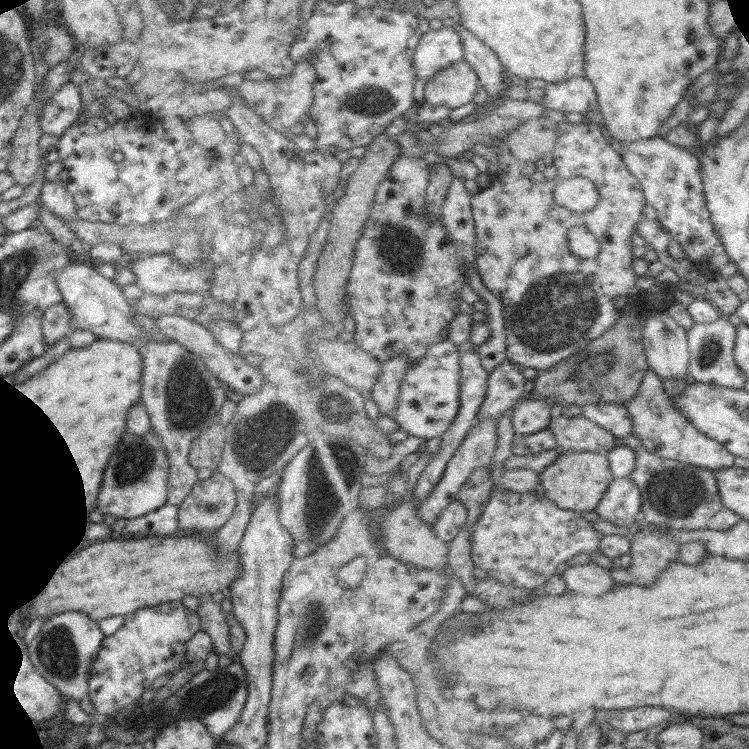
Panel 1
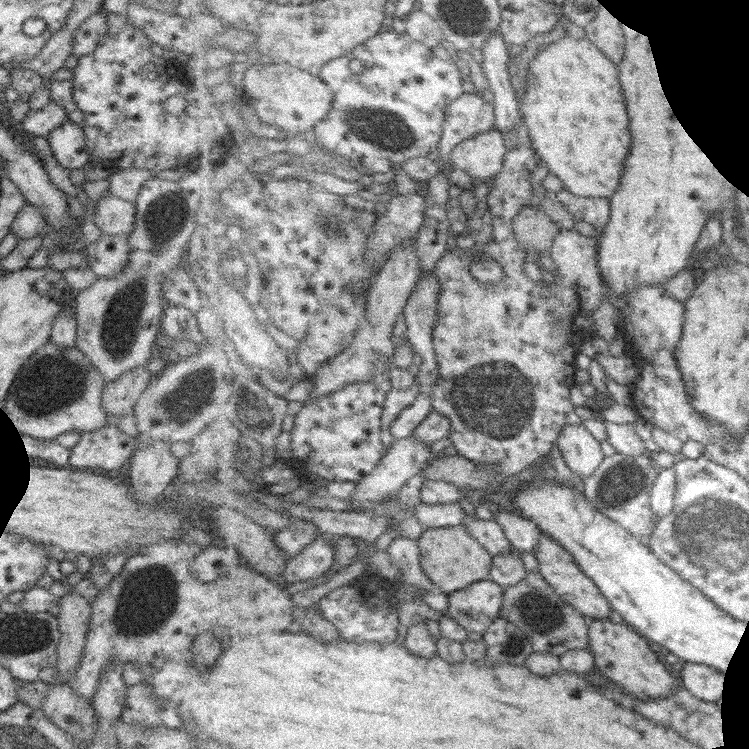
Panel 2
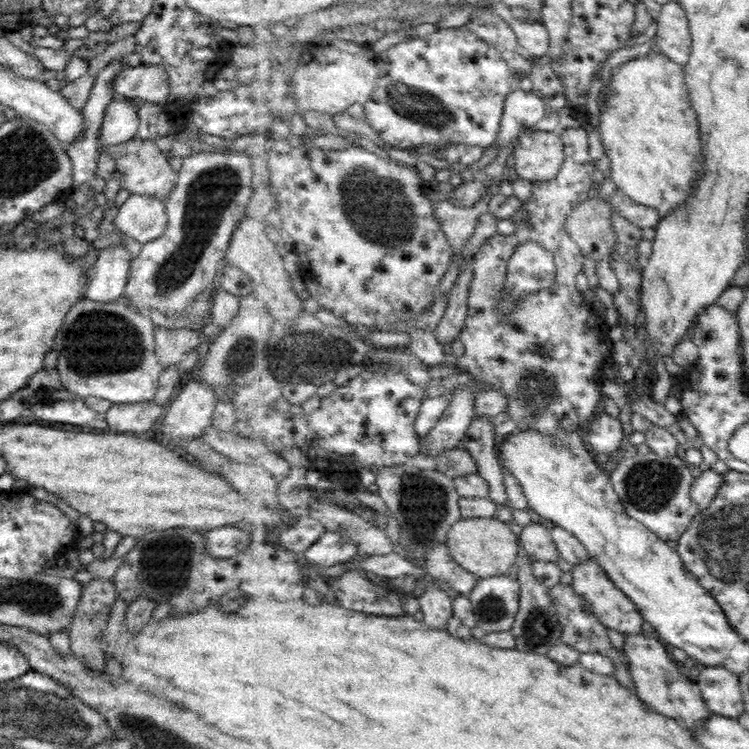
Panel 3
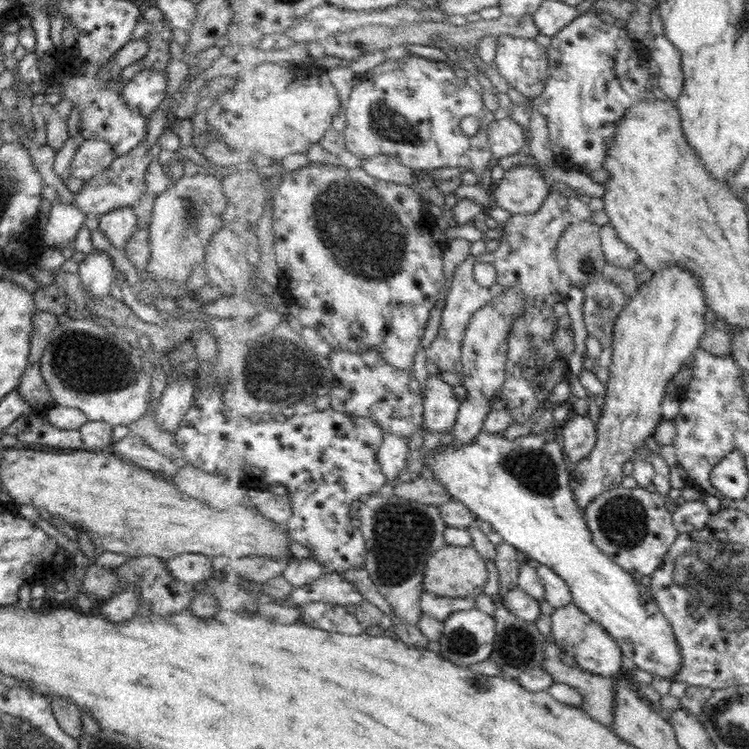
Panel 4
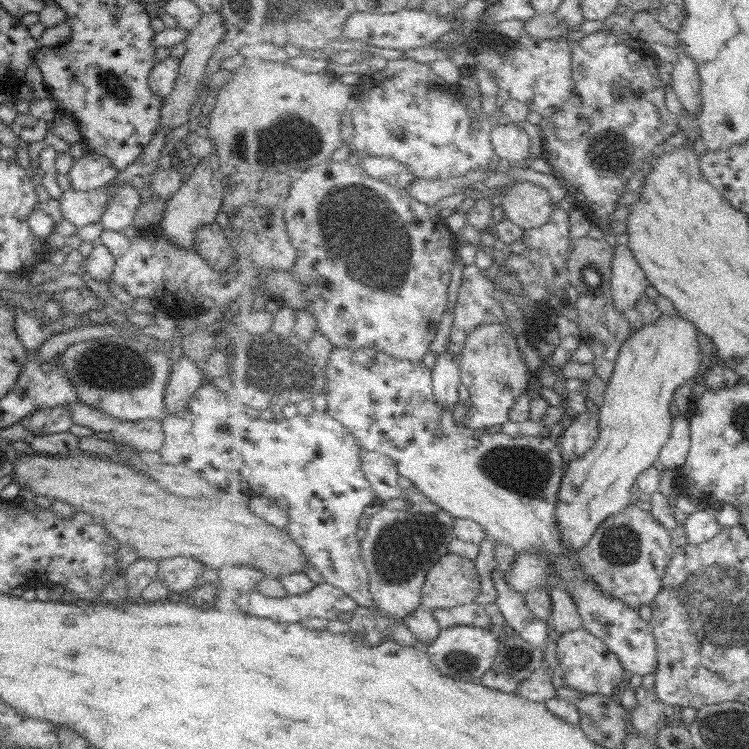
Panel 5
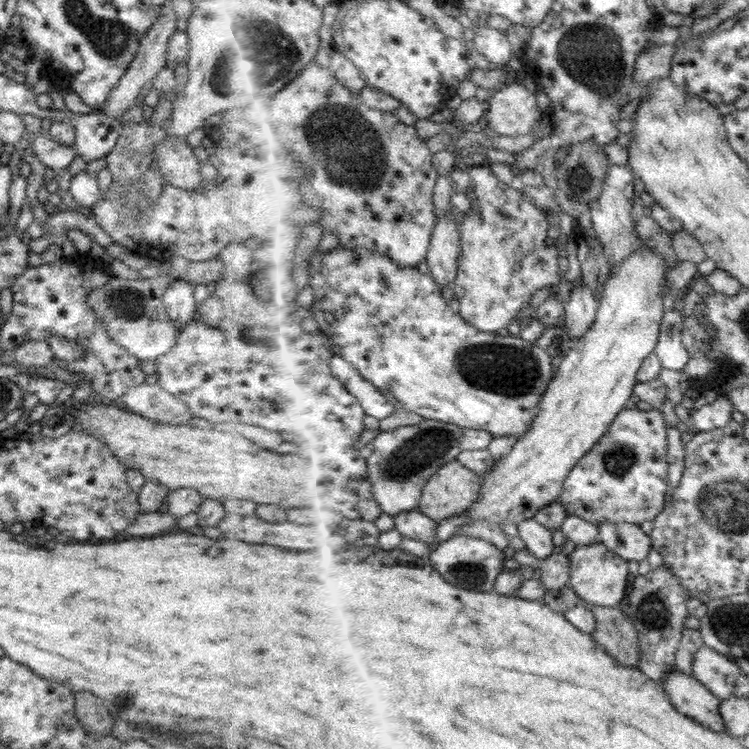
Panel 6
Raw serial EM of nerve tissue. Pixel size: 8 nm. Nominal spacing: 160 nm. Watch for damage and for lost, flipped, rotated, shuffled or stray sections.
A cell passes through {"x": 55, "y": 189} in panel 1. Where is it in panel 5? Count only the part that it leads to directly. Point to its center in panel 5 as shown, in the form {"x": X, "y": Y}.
{"x": 91, "y": 172}

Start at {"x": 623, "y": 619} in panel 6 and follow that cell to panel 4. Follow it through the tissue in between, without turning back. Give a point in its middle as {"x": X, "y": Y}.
{"x": 600, "y": 693}

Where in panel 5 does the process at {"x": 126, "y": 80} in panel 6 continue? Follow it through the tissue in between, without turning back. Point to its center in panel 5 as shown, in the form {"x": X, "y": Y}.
{"x": 201, "y": 41}

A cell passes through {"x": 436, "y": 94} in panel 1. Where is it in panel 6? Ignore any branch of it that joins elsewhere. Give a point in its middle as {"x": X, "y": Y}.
{"x": 515, "y": 111}

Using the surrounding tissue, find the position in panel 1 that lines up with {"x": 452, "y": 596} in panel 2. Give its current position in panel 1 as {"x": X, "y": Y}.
{"x": 590, "y": 510}

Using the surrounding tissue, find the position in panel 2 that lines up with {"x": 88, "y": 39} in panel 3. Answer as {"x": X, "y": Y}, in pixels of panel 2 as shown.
{"x": 28, "y": 75}

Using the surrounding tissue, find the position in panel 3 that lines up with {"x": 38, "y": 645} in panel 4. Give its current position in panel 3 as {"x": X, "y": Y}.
{"x": 66, "y": 626}

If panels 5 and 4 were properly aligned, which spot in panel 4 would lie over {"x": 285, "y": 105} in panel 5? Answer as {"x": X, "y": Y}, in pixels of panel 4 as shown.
{"x": 277, "y": 98}

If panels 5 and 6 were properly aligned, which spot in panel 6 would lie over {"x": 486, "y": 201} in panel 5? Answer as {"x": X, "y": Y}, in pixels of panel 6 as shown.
{"x": 467, "y": 109}

